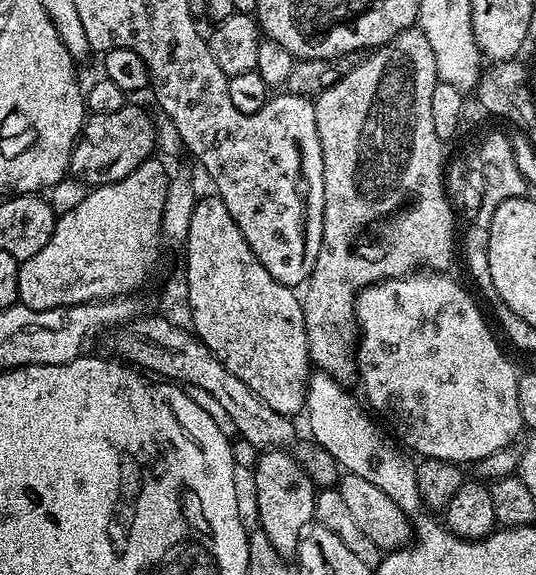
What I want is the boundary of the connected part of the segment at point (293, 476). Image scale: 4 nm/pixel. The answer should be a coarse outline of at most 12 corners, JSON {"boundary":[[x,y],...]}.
{"boundary":[[286,450],[252,469],[258,524],[290,558],[311,527],[316,485]]}

